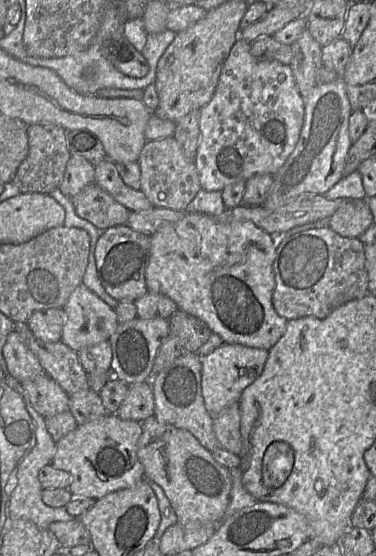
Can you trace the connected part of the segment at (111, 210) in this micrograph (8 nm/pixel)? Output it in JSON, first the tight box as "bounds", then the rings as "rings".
{"bounds":[71,183,131,231],"rings":[[[96,183],[86,186],[71,199],[77,215],[100,231],[126,224],[131,214],[130,210]]]}

